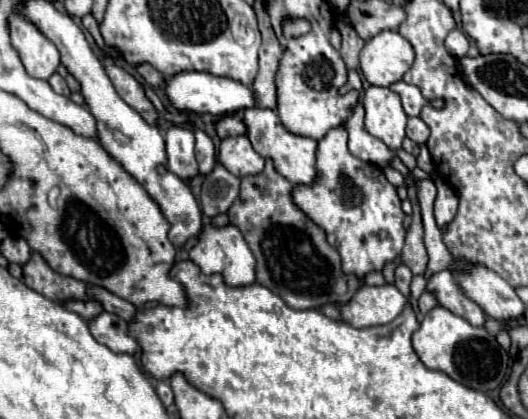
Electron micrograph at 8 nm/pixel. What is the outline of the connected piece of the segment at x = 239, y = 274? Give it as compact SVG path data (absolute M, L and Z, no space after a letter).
M211 224L203 226L199 244L189 250L189 258L203 270L203 274L219 272L223 276L223 282L229 286L249 286L255 282L255 258L243 234L231 224L225 228L213 228Z

